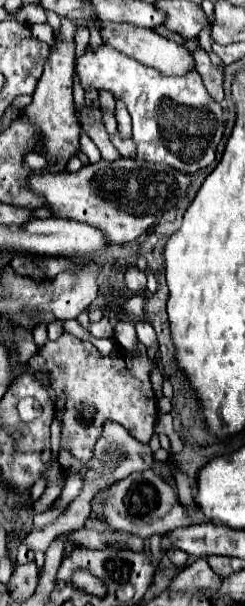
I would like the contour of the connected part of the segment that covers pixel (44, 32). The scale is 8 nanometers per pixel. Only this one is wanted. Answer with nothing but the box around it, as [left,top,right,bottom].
[30,24,54,47]

